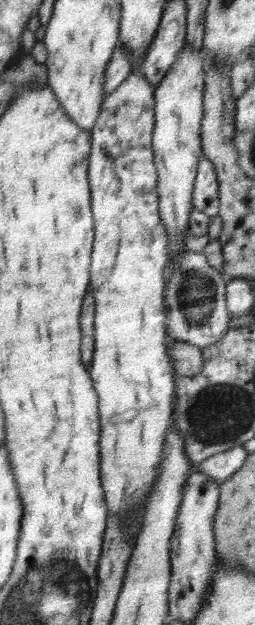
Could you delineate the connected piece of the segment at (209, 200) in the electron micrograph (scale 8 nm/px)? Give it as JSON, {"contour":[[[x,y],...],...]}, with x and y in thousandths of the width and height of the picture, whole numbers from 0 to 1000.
{"contour":[[[796,251],[784,256],[753,306],[753,330],[835,349],[859,341],[859,296],[839,262]]]}

